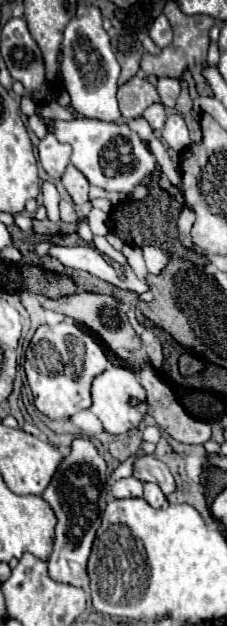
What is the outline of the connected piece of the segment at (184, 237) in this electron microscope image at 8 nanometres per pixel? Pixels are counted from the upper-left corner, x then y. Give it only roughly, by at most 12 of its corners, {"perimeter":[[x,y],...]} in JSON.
{"perimeter":[[184,209],[178,219],[178,239],[186,249],[194,249],[190,227],[194,213]]}

